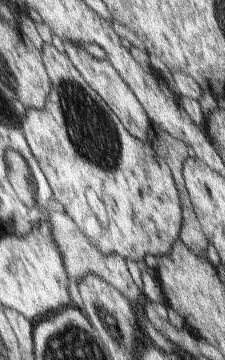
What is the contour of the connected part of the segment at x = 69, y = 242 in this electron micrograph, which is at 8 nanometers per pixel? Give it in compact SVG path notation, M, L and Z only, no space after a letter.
M66 210L63 212L54 211L51 214L51 218L52 228L56 230L54 236L56 236L56 242L58 242L60 250L62 250L62 254L64 254L66 268L68 268L70 278L72 278L72 286L76 286L86 274L94 273L116 286L118 290L121 290L135 304L145 302L142 288L136 284L132 272L128 272L128 260L126 258L119 254L108 255L100 250L97 244L82 230L75 218L68 214Z

